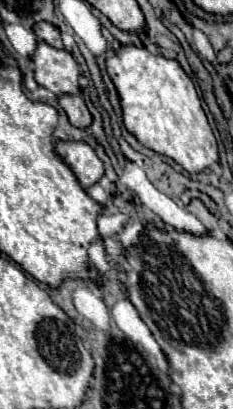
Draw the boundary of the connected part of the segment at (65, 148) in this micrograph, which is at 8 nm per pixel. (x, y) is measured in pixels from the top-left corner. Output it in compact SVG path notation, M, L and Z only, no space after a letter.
M57 140L55 152L73 168L75 176L79 178L81 186L87 190L99 178L105 174L103 162L99 160L95 148L91 148L87 142L75 142L75 140Z

